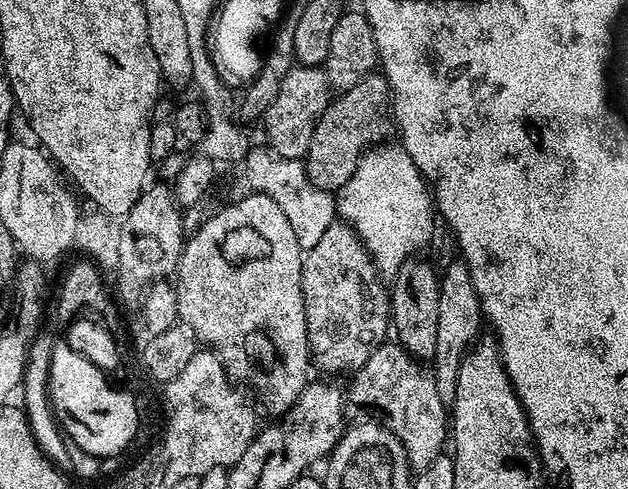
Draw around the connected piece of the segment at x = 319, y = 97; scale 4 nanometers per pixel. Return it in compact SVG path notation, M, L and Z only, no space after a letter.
M303 64L292 66L293 69L280 78L277 97L269 104L263 116L263 122L271 135L271 149L282 159L301 159L306 156L313 129L321 113L331 100L326 71L320 66L311 67Z

